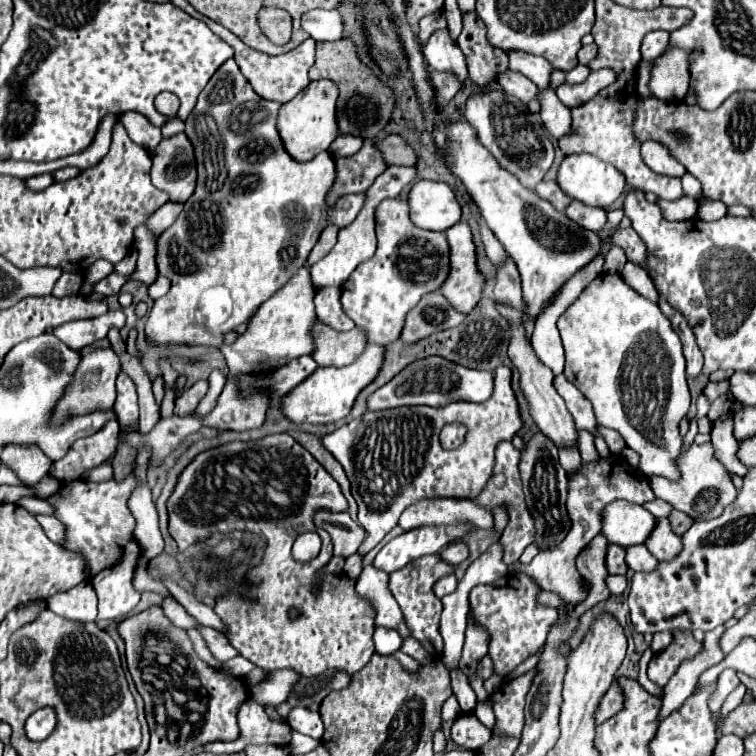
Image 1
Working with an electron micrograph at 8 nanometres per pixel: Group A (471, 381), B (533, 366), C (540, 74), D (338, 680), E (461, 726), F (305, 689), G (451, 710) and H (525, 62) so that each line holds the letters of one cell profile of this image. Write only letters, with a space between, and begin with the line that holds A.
A
B
C H
D F
E
G

